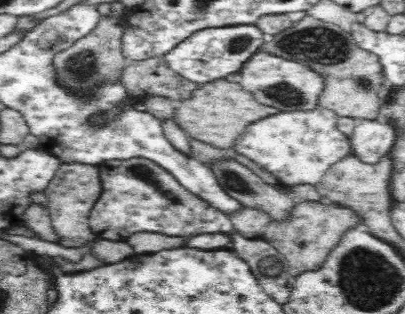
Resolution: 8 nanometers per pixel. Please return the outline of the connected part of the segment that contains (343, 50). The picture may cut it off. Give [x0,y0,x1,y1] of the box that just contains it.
[261,16,382,120]

